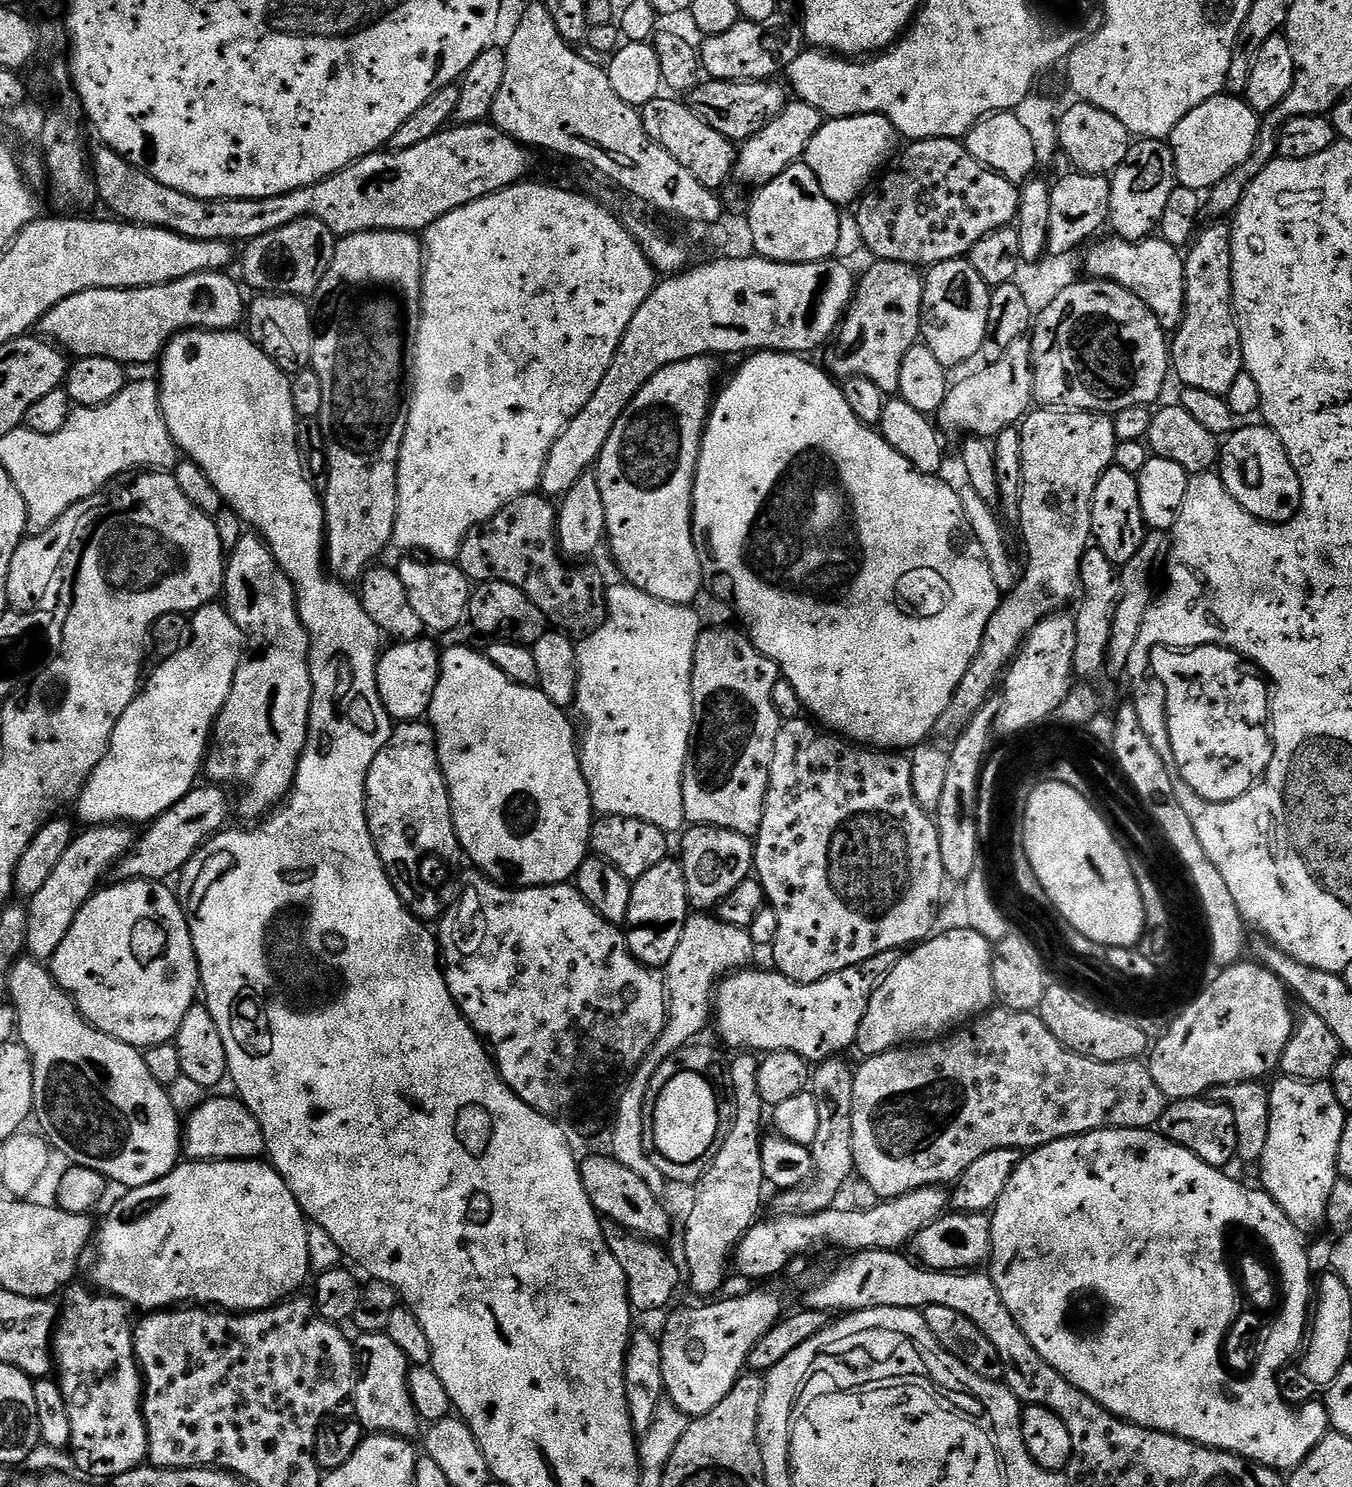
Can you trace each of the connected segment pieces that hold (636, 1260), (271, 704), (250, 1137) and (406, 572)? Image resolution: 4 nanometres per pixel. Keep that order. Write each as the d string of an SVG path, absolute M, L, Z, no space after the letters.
M604 1220L603 1226L606 1246L610 1246L610 1254L618 1258L618 1266L622 1266L622 1274L626 1274L629 1304L637 1313L656 1312L664 1307L667 1309L673 1303L672 1295L675 1294L680 1280L682 1284L682 1273L676 1268L669 1253L659 1243L645 1240L634 1232L627 1232L612 1220Z
M246 534L234 546L226 556L224 566L224 586L222 589L222 600L228 609L228 613L234 618L234 622L242 630L244 635L244 646L247 651L241 655L240 665L234 674L234 682L230 690L230 698L222 706L222 710L216 716L216 722L212 726L210 743L206 753L206 759L202 765L203 771L208 772L208 776L213 785L229 786L233 784L236 788L244 788L244 793L240 796L240 812L244 816L263 817L271 813L287 797L292 790L292 783L296 777L296 767L300 761L300 756L304 753L304 743L308 737L308 715L312 705L312 679L308 669L308 632L304 629L304 623L300 620L300 611L296 608L296 592L292 589L288 575L278 566L274 554L268 548L267 542L258 534Z
M229 1096L205 1099L203 1104L187 1113L182 1128L182 1152L189 1161L258 1160L265 1155L262 1126L258 1126L254 1114L250 1114L240 1099Z
M420 558L424 560L404 560L398 565L402 586L406 586L406 598L422 618L425 629L432 632L452 632L465 623L468 614L468 599L472 597L473 585L459 563L446 560Z

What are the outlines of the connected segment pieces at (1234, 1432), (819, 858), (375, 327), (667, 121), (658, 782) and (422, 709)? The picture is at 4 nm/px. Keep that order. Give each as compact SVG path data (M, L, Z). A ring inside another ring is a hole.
M1103 1128L1097 1132L1087 1132L1084 1136L1071 1136L1065 1140L1055 1140L1046 1146L1029 1151L1021 1159L1020 1165L1014 1170L1010 1182L1006 1182L1006 1190L1002 1190L1002 1198L998 1198L995 1208L990 1213L990 1219L992 1222L992 1251L990 1253L990 1265L992 1264L992 1268L990 1267L990 1275L994 1286L998 1286L998 1294L1002 1294L1002 1302L1006 1302L1006 1310L1010 1310L1010 1314L1014 1314L1014 1322L1018 1322L1022 1334L1026 1334L1026 1338L1030 1338L1030 1346L1034 1346L1034 1350L1038 1350L1038 1354L1042 1354L1044 1361L1050 1366L1054 1366L1054 1370L1058 1370L1058 1374L1062 1374L1062 1378L1066 1378L1066 1382L1070 1382L1070 1386L1082 1390L1082 1394L1086 1394L1094 1402L1098 1402L1098 1406L1105 1408L1110 1415L1116 1416L1120 1420L1126 1420L1130 1424L1149 1428L1155 1432L1165 1432L1183 1440L1193 1440L1194 1443L1201 1444L1203 1448L1214 1448L1217 1452L1232 1452L1236 1456L1242 1456L1246 1460L1251 1460L1253 1464L1261 1464L1267 1468L1277 1470L1297 1468L1312 1453L1314 1446L1318 1446L1318 1442L1322 1442L1322 1438L1328 1435L1330 1425L1328 1423L1327 1407L1323 1403L1308 1404L1300 1413L1292 1412L1291 1406L1284 1401L1284 1396L1280 1393L1279 1382L1276 1381L1280 1376L1280 1371L1291 1362L1292 1355L1296 1351L1299 1353L1302 1345L1305 1343L1306 1333L1310 1328L1310 1301L1314 1296L1314 1276L1312 1278L1312 1264L1308 1261L1308 1244L1304 1241L1305 1233L1293 1220L1286 1218L1282 1206L1278 1206L1274 1202L1274 1198L1270 1198L1267 1192L1263 1190L1246 1190L1246 1186L1238 1186L1238 1182L1230 1182L1230 1178L1226 1178L1223 1170L1202 1162L1197 1156L1190 1154L1190 1150L1170 1142L1166 1137L1160 1135L1159 1131L1145 1130L1143 1128ZM1235 1224L1240 1228L1245 1228L1248 1232L1253 1232L1268 1247L1269 1253L1267 1252L1267 1255L1270 1257L1270 1260L1270 1255L1272 1255L1271 1263L1284 1275L1284 1280L1288 1280L1288 1296L1286 1297L1288 1308L1284 1308L1284 1320L1280 1320L1280 1328L1276 1328L1276 1332L1272 1332L1272 1344L1268 1344L1268 1352L1264 1352L1264 1361L1260 1364L1260 1372L1256 1372L1255 1378L1248 1384L1232 1384L1232 1380L1228 1380L1224 1377L1224 1372L1220 1372L1220 1364L1216 1364L1216 1344L1220 1344L1220 1332L1224 1332L1224 1324L1228 1324L1228 1316L1232 1316L1232 1284L1228 1284L1228 1276L1224 1273L1224 1263L1220 1261L1220 1240L1223 1236L1229 1235L1230 1230L1228 1228L1234 1227Z
M807 719L781 723L778 738L774 742L774 758L770 762L770 782L762 810L762 826L754 837L754 876L762 886L765 901L774 910L774 914L778 914L778 934L770 949L772 960L776 963L773 965L775 971L799 984L818 982L830 974L838 974L838 970L846 970L846 966L866 962L866 958L874 958L874 954L895 948L904 950L929 939L936 926L941 896L946 885L936 821L914 798L911 759L892 750L869 750L867 747L857 746L839 735L821 730L811 719Z
M359 232L337 239L334 258L322 278L314 297L314 335L312 337L312 363L310 367L322 382L322 410L318 417L324 435L324 458L328 485L322 488L324 502L324 535L326 537L326 567L341 582L356 582L363 577L388 544L393 543L396 521L396 471L400 461L400 447L408 425L410 388L406 381L410 376L410 353L414 347L416 328L420 325L420 277L422 275L422 244L410 232Z
M676 98L664 99L651 100L639 109L640 121L649 140L662 146L662 150L666 150L666 154L670 154L674 162L682 162L682 166L686 166L686 170L690 170L690 174L694 174L694 178L702 182L702 186L710 190L723 189L732 175L732 167L736 165L737 145L718 134L714 126L706 126L706 122L702 122L702 118L698 118L698 114L694 114L687 103L680 101L679 104L676 101L679 99Z
M619 582L607 589L608 593L608 618L604 625L591 636L583 637L575 645L576 650L576 694L574 708L580 711L584 719L584 732L578 736L578 755L580 768L590 790L593 809L600 816L621 816L622 818L638 818L642 822L650 822L650 826L658 826L666 834L679 833L685 827L684 803L682 802L682 782L684 781L684 767L688 757L688 747L692 737L692 674L694 650L697 640L703 632L704 622L701 622L696 608L668 602L654 598L645 591L638 590L633 584Z
M427 638L405 640L393 643L393 648L385 647L376 661L376 681L378 694L384 709L396 722L416 722L427 717L432 704L436 683L440 677L441 649L435 648Z

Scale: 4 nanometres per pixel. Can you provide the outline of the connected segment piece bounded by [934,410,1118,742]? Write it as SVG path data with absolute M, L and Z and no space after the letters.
M1032 410L1024 417L1019 425L1020 437L1022 438L1022 498L1020 499L1020 519L1018 527L1020 527L1020 536L1024 539L1024 552L1028 555L1028 565L1024 568L1024 576L1017 583L1016 587L1011 592L1007 593L1001 599L998 610L994 610L994 614L990 614L990 622L986 622L986 634L982 634L982 646L978 646L978 654L974 654L974 662L970 662L966 674L962 674L962 682L958 682L958 686L954 690L954 694L950 698L950 706L946 706L946 710L942 714L942 718L938 718L936 723L936 731L934 733L937 741L945 740L951 742L958 739L962 732L966 730L966 726L974 718L974 714L978 714L978 710L982 710L982 706L993 695L992 692L997 691L998 685L1001 683L1002 675L1007 669L1009 663L1016 659L1016 654L1020 647L1024 644L1024 639L1029 632L1034 630L1034 626L1038 626L1038 622L1042 622L1047 616L1055 616L1057 612L1063 612L1069 606L1068 603L1075 601L1081 595L1082 589L1080 586L1080 563L1084 557L1084 553L1090 547L1092 540L1092 499L1094 498L1094 490L1100 481L1100 475L1106 469L1113 467L1116 459L1116 431L1112 425L1113 417L1108 414L1097 414L1095 412L1078 412L1075 410Z

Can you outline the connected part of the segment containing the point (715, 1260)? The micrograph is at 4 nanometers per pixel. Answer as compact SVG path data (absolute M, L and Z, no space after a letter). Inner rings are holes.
M736 1054L731 1057L732 1125L729 1128L727 1125L718 1147L711 1153L707 1170L695 1184L695 1209L690 1218L682 1223L688 1267L686 1280L687 1283L688 1280L692 1283L692 1288L698 1295L704 1296L700 1298L712 1298L719 1293L716 1291L723 1286L728 1268L730 1272L736 1245L761 1215L760 1199L764 1196L766 1181L762 1174L760 1141L766 1135L766 1106L762 1102L762 1094L758 1094L759 1065L760 1060L752 1054Z

